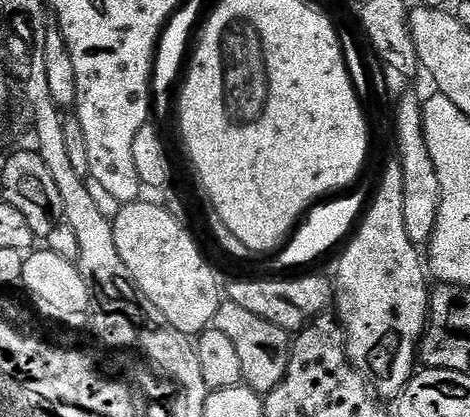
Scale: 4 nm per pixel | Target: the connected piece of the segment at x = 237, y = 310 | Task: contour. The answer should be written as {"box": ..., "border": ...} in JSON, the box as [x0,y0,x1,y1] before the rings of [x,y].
{"box":[214,302,289,394],"border":[[[235,302],[221,303],[214,327],[234,342],[235,353],[238,354],[239,365],[242,366],[241,378],[247,387],[253,392],[267,394],[280,385],[288,365],[289,333],[274,326],[274,322],[266,322],[266,318],[258,318],[258,314],[250,314],[246,306]]]}

